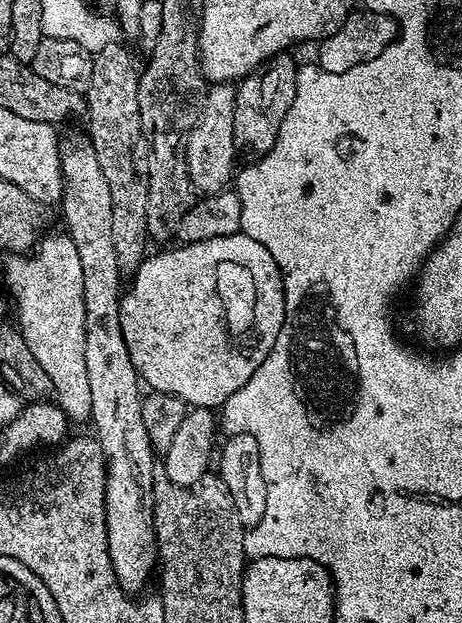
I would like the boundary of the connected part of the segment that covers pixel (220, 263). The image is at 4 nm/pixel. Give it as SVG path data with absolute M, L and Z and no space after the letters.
M244 232L231 236L215 236L215 240L187 242L174 245L174 250L161 250L158 254L150 253L141 261L141 265L132 271L133 283L121 295L121 327L123 340L127 344L127 352L131 356L131 364L137 370L137 376L150 391L161 396L183 400L189 408L220 408L226 400L235 396L251 376L267 360L271 348L275 348L275 340L279 340L279 332L285 327L285 285L281 279L281 269L275 264L271 252L259 244L259 240L251 240Z

